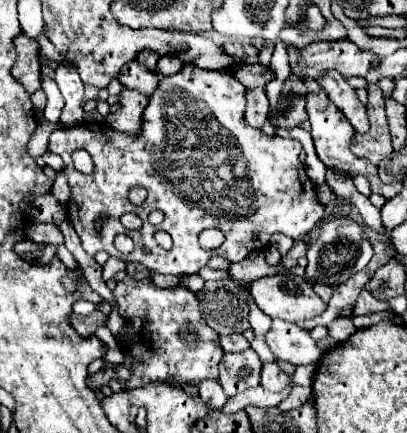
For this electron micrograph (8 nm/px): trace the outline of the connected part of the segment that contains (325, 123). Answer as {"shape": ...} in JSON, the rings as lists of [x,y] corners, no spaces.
{"shape":[[[321,91],[307,95],[307,113],[311,123],[311,135],[315,139],[315,149],[319,159],[333,169],[355,173],[357,157],[351,153],[349,145],[353,139],[353,127],[335,107],[335,103]]]}

